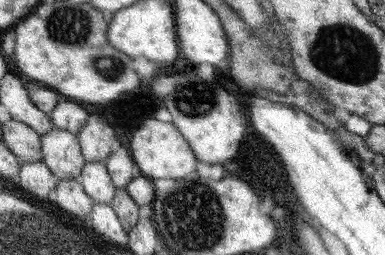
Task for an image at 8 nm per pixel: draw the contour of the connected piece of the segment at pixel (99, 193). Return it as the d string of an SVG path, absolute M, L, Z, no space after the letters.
M104 161L85 163L79 176L85 193L94 203L111 205L118 188L114 186Z

